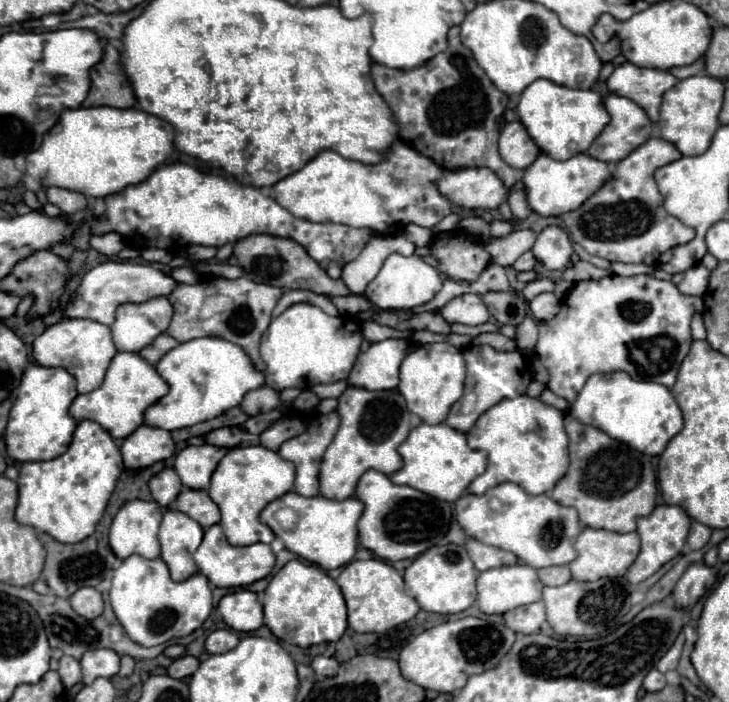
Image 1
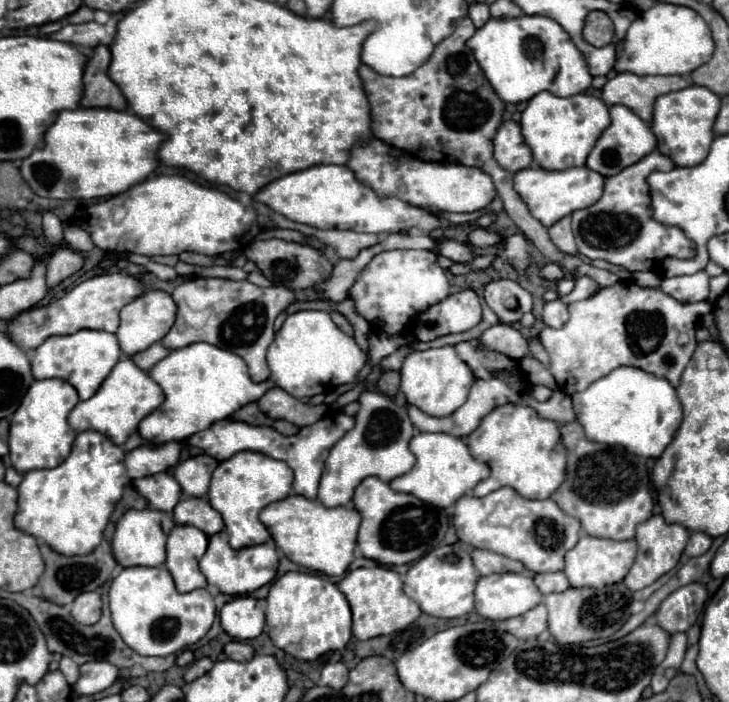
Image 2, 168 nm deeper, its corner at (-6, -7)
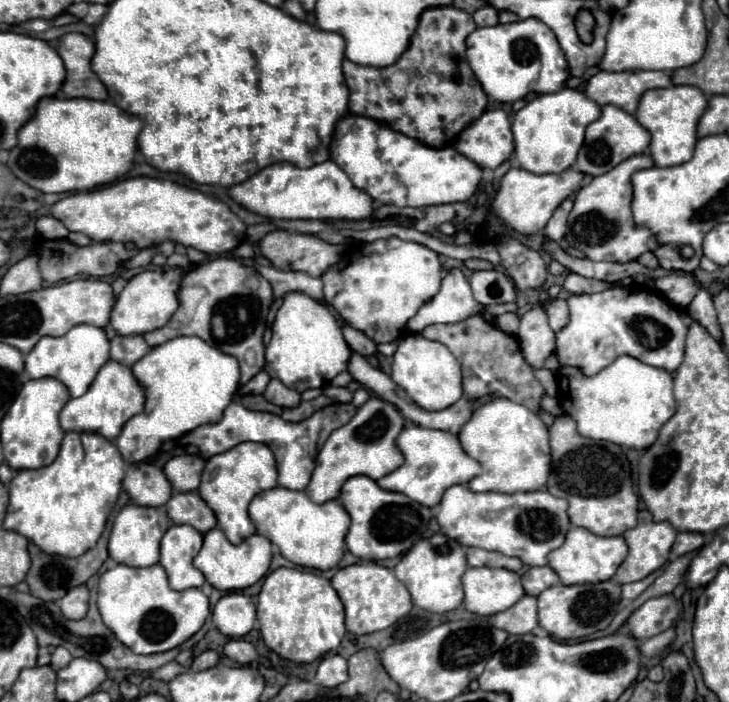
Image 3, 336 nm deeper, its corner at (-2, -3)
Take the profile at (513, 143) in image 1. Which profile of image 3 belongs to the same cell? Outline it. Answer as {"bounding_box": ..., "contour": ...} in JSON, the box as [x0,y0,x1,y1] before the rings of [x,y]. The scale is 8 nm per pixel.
{"bounding_box":[453,109,515,169],"contour":[[[503,109],[485,111],[459,135],[453,147],[483,169],[499,167],[515,151],[507,113]]]}

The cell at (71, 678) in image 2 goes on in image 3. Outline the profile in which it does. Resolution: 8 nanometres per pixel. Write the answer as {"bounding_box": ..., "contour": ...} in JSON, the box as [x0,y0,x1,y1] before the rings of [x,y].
{"bounding_box":[51,647,71,671],"contour":[[[57,647],[55,651],[53,651],[53,655],[51,655],[51,667],[55,669],[55,671],[61,671],[61,669],[65,669],[69,663],[71,663],[71,653],[65,649],[65,647]]]}

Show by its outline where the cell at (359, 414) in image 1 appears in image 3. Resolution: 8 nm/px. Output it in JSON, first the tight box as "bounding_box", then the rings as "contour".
{"bounding_box":[305,397,403,503],"contour":[[[379,397],[367,399],[365,405],[359,407],[355,417],[341,429],[333,431],[325,441],[325,445],[321,447],[315,459],[315,471],[311,483],[307,485],[305,493],[315,503],[327,503],[339,497],[341,485],[353,475],[367,475],[377,481],[385,477],[385,473],[391,473],[393,469],[401,467],[403,453],[395,443],[401,429],[403,429],[403,417],[395,405],[389,405]]]}

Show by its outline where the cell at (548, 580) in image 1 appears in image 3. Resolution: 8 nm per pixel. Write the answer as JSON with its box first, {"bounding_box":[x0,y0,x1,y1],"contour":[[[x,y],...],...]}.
{"bounding_box":[521,567,559,595],"contour":[[[531,567],[521,579],[527,595],[539,595],[541,591],[549,589],[549,585],[559,583],[559,577],[551,567]]]}

